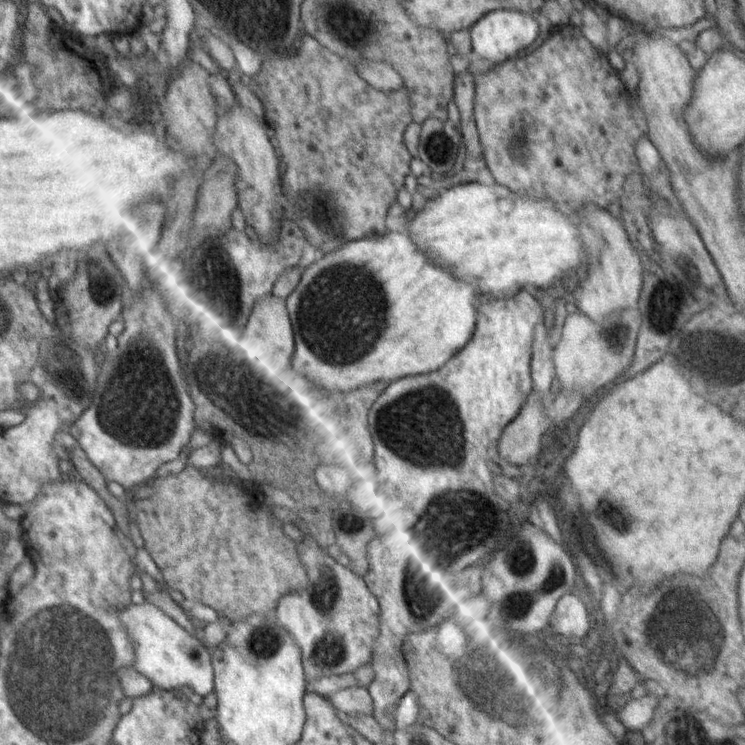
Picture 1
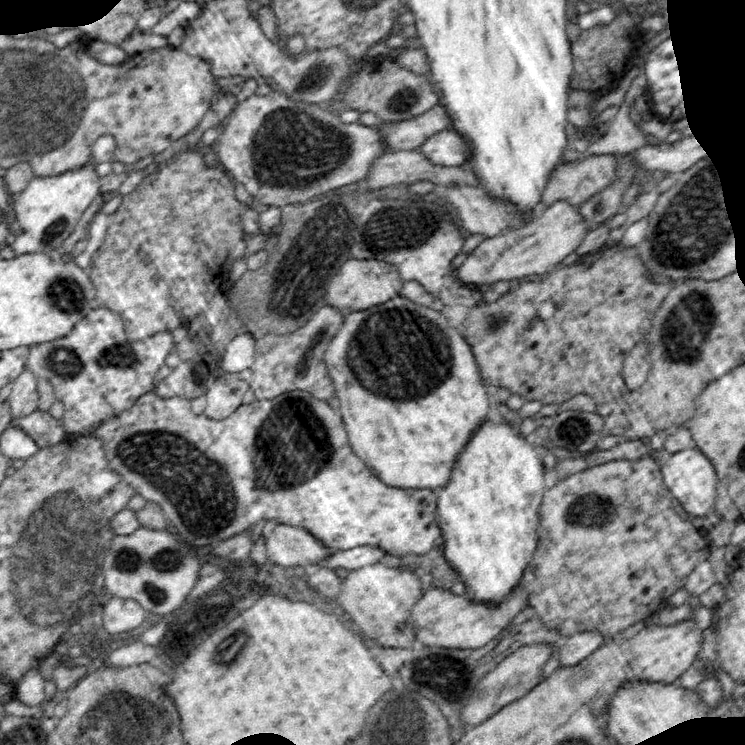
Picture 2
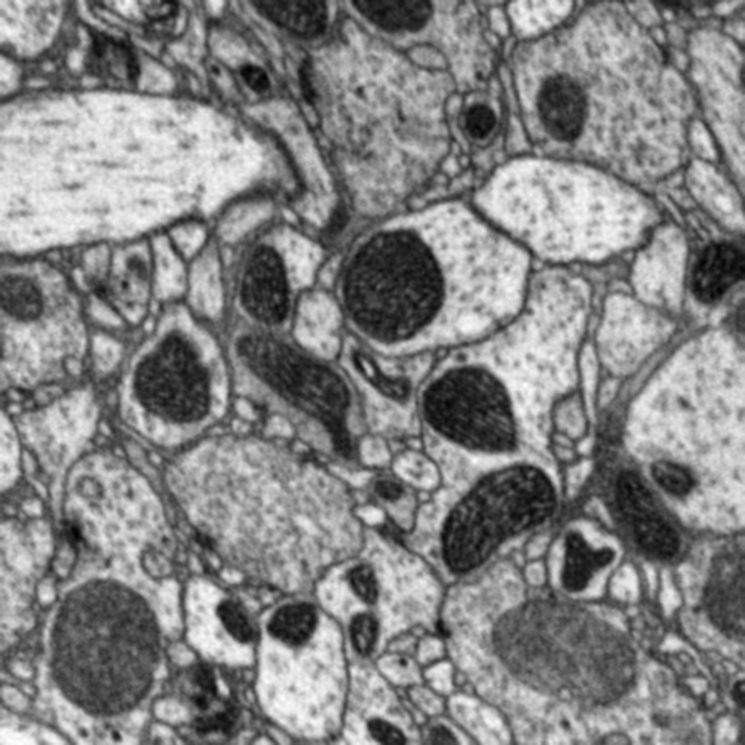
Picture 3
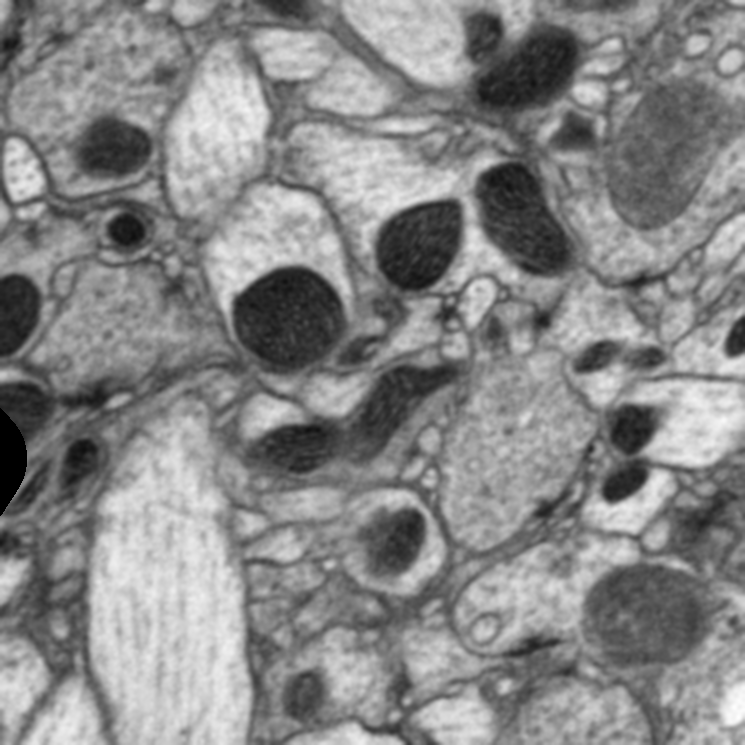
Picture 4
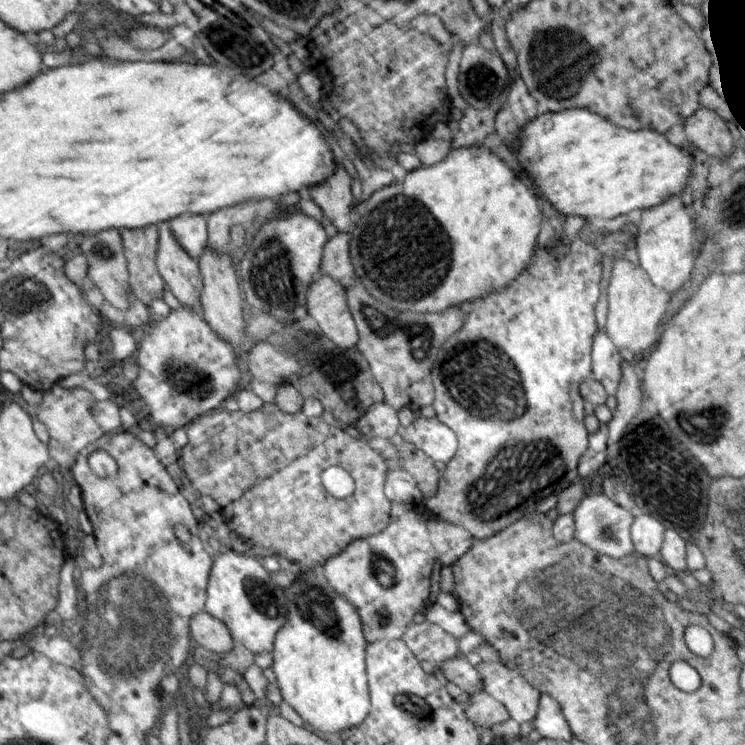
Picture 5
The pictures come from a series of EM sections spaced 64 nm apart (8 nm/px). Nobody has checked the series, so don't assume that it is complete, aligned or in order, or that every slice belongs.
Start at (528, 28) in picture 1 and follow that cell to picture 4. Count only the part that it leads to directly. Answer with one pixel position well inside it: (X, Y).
(24, 177)

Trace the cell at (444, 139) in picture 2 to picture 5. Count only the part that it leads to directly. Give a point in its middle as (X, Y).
(192, 231)

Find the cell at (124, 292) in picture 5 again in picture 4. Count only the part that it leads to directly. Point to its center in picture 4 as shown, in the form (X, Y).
(266, 614)

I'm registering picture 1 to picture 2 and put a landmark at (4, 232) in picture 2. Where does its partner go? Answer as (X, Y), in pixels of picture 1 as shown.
(189, 703)

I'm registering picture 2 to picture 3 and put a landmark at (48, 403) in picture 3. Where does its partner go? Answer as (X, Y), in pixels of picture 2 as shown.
(254, 26)

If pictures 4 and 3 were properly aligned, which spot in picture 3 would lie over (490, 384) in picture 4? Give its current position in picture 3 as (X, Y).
(334, 486)

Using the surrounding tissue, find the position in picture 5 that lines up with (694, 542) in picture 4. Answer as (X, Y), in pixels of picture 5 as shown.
(201, 669)

